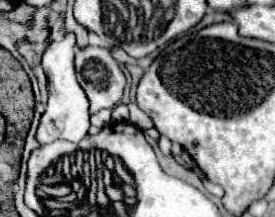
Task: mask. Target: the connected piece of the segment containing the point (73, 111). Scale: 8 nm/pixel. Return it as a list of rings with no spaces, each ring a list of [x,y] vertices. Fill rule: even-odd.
[[[65,32],[61,40],[49,42],[45,52],[43,52],[41,64],[43,64],[43,70],[47,74],[49,100],[47,100],[47,108],[45,108],[41,122],[39,122],[39,128],[37,128],[37,140],[41,140],[41,142],[53,142],[59,138],[65,138],[69,142],[79,142],[81,138],[87,136],[89,100],[77,82],[73,56],[75,56],[75,34],[69,34],[69,32]]]

